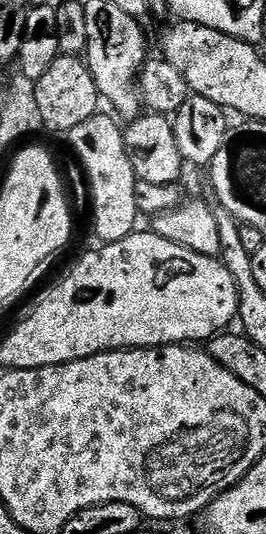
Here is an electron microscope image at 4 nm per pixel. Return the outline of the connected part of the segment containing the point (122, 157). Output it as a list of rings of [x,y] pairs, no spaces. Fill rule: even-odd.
[[[97,115],[70,130],[76,157],[88,176],[88,193],[92,196],[92,217],[101,242],[121,241],[137,228],[138,182],[125,134],[108,117]]]

